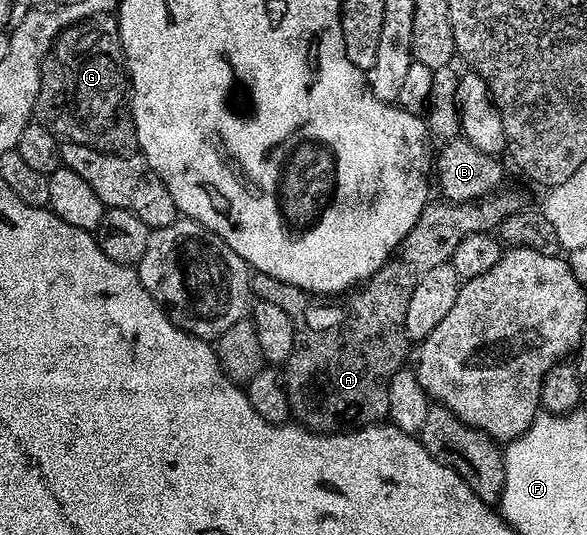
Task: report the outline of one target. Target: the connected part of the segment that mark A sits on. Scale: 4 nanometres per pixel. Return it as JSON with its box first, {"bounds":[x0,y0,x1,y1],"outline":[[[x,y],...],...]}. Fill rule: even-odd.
{"bounds":[251,195,524,431],"outline":[[[488,195],[478,201],[443,205],[429,203],[391,260],[355,291],[360,293],[352,292],[344,305],[307,305],[309,297],[304,290],[273,275],[251,273],[251,291],[258,300],[277,303],[292,315],[303,313],[297,344],[281,373],[291,417],[298,424],[312,431],[335,431],[340,426],[358,427],[388,420],[389,383],[393,375],[404,368],[406,361],[403,360],[409,346],[405,331],[409,295],[413,295],[413,287],[417,287],[419,277],[425,275],[425,271],[450,262],[461,239],[474,233],[498,230],[506,217],[524,208],[519,197],[499,196]]]}

